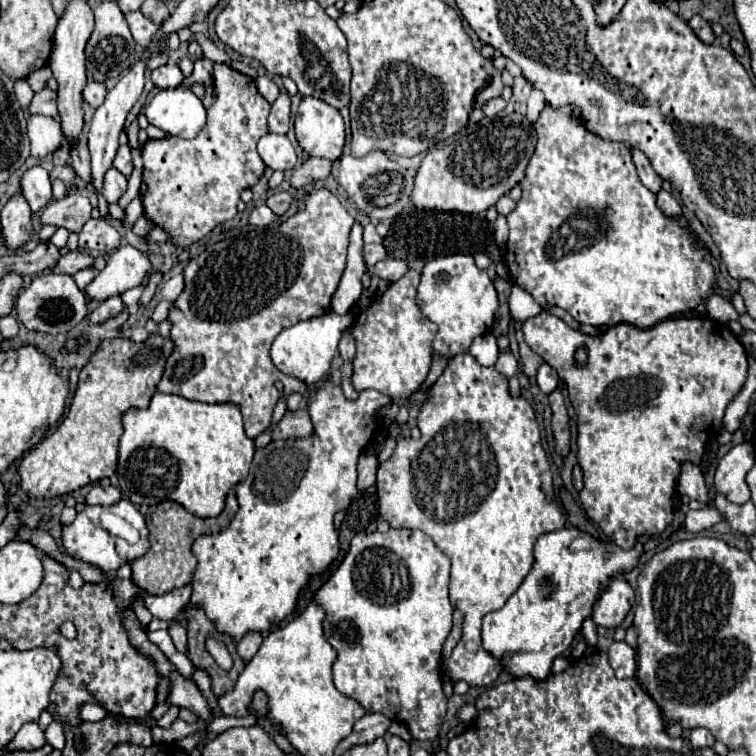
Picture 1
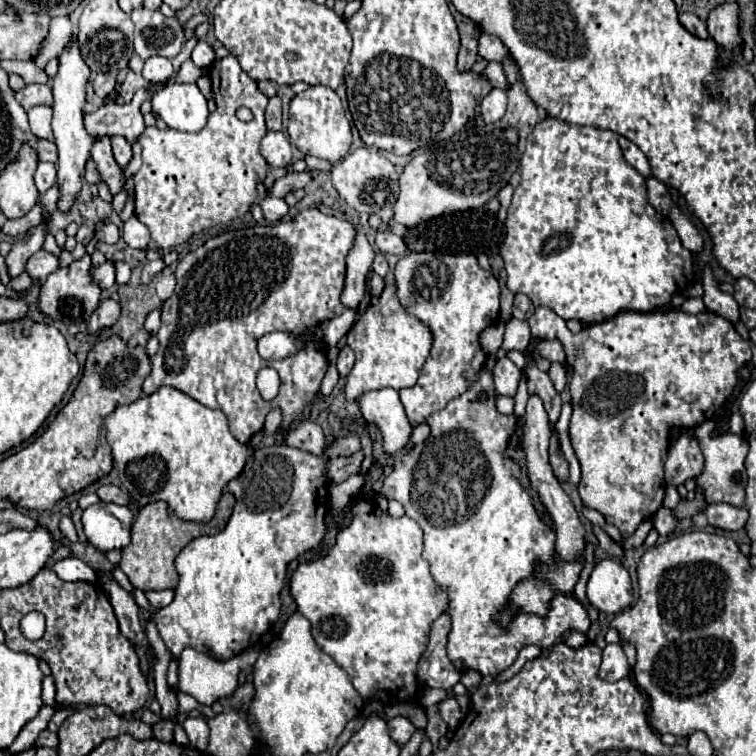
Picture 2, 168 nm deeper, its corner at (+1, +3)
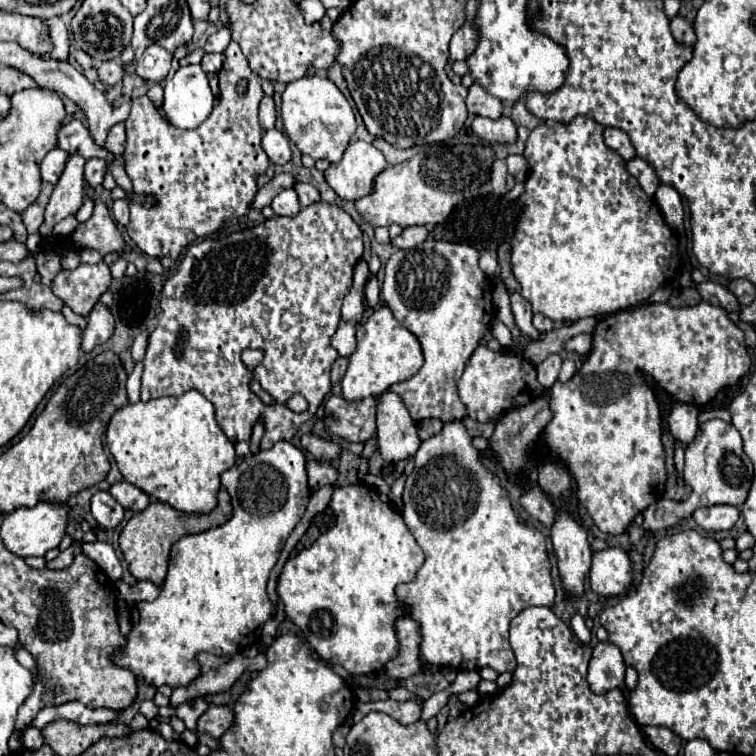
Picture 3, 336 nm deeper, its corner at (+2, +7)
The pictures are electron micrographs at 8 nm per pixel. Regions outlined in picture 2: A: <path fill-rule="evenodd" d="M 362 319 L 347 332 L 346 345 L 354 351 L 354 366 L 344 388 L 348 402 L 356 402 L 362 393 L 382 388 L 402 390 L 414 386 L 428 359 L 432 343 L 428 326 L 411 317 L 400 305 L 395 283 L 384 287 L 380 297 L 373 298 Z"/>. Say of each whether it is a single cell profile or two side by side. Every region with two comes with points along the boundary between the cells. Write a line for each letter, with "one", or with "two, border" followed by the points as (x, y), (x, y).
A: one

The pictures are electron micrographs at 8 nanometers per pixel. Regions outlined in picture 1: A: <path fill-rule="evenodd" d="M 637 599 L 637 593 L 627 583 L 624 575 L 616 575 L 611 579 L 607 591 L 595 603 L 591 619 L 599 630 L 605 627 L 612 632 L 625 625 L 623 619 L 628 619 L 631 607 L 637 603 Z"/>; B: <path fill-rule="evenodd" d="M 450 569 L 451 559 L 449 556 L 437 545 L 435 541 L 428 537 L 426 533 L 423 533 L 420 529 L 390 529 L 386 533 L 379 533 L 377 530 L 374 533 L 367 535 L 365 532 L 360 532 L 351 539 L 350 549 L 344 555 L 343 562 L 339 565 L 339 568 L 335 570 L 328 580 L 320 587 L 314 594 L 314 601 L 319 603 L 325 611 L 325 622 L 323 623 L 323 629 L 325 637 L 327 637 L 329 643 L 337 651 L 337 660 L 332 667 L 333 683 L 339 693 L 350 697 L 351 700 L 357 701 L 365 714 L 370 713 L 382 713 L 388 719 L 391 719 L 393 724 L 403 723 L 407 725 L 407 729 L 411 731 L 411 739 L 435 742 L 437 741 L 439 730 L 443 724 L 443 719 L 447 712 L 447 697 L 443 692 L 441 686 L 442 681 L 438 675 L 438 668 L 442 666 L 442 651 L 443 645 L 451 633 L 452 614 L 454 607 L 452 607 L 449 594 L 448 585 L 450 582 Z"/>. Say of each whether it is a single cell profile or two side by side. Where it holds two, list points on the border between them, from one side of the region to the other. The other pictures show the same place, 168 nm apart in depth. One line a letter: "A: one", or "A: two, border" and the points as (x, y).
A: one
B: one

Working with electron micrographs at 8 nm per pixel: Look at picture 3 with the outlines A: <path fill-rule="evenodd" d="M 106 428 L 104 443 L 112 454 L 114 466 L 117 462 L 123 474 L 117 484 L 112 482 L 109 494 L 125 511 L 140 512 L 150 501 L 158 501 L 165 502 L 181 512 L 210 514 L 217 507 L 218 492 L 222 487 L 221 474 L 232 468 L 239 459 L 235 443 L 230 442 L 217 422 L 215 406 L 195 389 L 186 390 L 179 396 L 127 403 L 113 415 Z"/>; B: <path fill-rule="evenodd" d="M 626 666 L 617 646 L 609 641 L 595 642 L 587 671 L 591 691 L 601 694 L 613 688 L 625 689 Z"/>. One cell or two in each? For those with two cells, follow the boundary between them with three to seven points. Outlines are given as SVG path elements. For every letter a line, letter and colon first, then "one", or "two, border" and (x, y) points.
A: two, border (120, 479), (138, 487), (150, 500)
B: one

